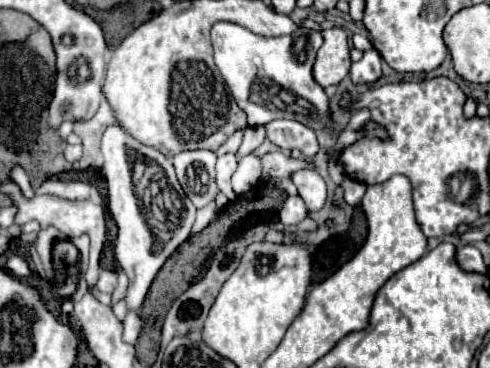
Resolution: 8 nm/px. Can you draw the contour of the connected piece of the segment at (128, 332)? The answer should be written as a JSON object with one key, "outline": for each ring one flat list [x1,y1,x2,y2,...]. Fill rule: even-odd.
{"outline":[[129,312,127,318,125,318,125,322,123,322,123,340,127,344,135,344,137,336,141,332,141,326,143,326,143,322,141,322,139,314,137,312]]}

